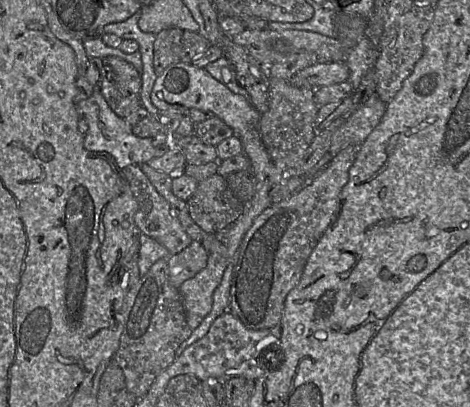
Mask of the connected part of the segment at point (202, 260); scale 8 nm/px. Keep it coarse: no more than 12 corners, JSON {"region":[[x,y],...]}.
{"region":[[195,240],[167,258],[177,289],[207,266],[208,254]]}

